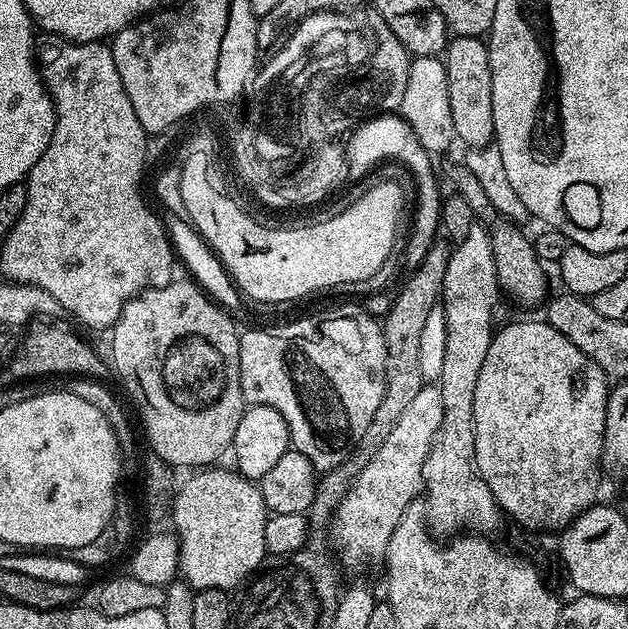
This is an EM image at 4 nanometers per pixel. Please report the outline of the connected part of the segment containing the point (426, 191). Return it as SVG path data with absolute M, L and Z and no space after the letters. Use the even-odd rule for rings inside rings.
M397 113L374 115L357 124L348 135L346 141L346 163L350 180L361 179L372 167L380 165L384 159L398 159L410 171L412 182L417 184L415 206L417 212L411 218L409 240L405 246L405 263L410 268L418 267L427 257L427 253L435 246L436 235L441 225L441 205L443 194L437 188L437 175L433 172L434 160L429 152L423 149L419 137L415 137L415 129L407 125L407 121ZM433 162L433 163L432 163Z

